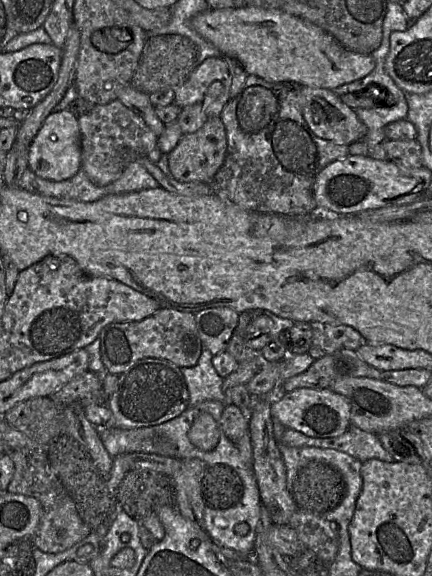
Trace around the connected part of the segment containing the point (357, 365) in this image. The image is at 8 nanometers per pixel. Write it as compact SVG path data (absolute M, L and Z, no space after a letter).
M340 349L314 361L303 373L287 379L284 390L297 388L324 389L341 377L367 377L383 380L382 371L359 358L355 350Z

